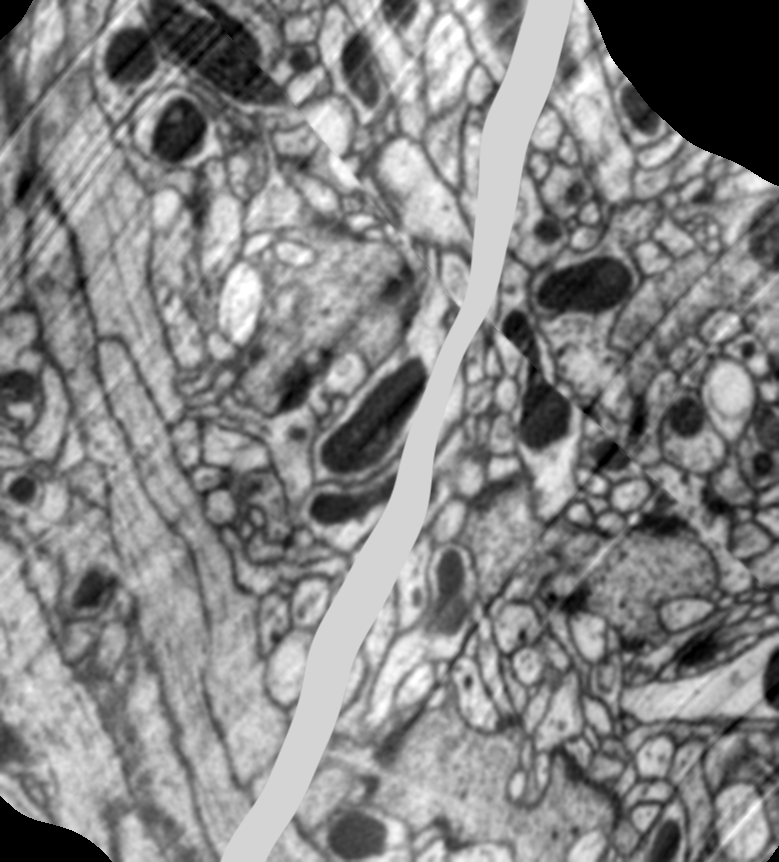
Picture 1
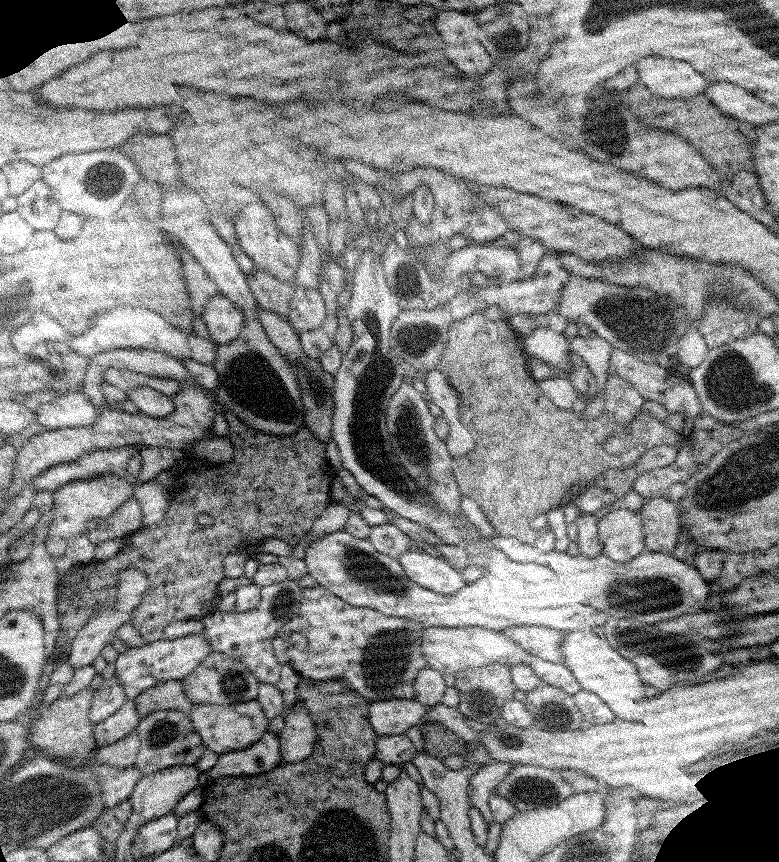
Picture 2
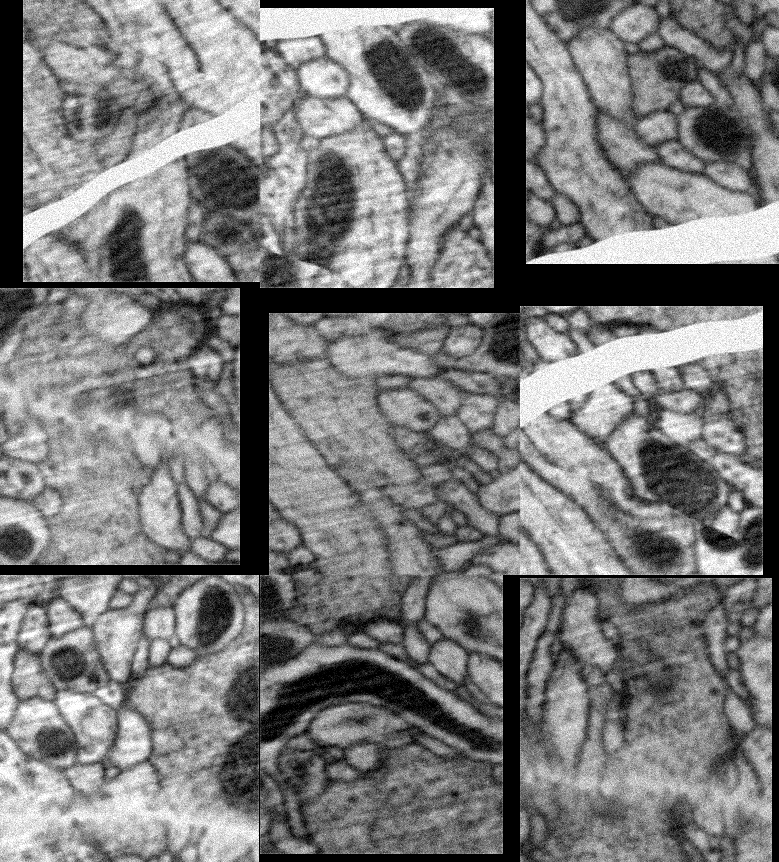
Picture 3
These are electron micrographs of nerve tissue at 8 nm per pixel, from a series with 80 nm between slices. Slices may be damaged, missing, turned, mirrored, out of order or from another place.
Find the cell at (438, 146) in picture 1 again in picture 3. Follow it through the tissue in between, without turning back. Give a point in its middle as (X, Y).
(620, 143)

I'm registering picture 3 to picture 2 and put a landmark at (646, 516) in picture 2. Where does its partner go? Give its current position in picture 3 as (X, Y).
(320, 110)

